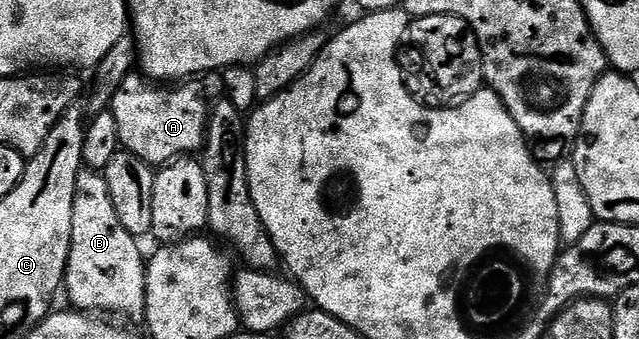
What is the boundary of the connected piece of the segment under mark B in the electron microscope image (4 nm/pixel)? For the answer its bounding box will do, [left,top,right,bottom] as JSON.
[65,168,147,318]

